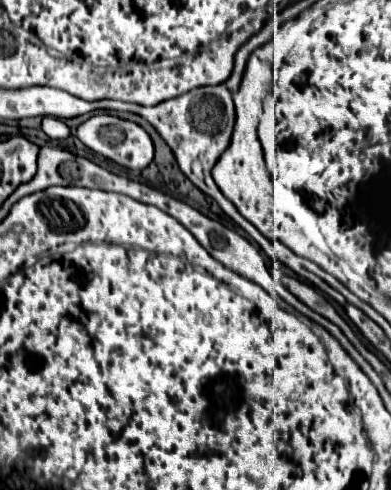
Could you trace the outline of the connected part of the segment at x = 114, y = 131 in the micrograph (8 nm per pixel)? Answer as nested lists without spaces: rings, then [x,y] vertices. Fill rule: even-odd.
[[[97,114],[91,116],[89,120],[85,120],[83,124],[79,124],[75,128],[75,136],[93,152],[129,168],[129,170],[143,170],[151,164],[153,160],[153,142],[149,138],[149,134],[135,122],[129,120],[121,120],[109,114]]]

